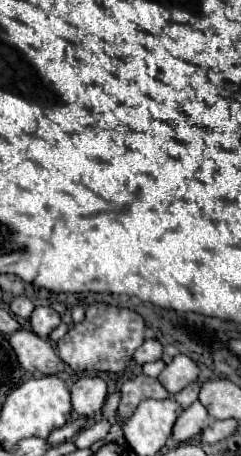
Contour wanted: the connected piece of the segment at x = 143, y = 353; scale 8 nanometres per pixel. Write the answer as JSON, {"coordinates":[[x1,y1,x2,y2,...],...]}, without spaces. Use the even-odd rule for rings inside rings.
{"coordinates":[[147,339,137,351,135,351,135,361,139,365,143,363,149,363,149,361,159,361,163,355,163,345,157,341,157,339]]}

